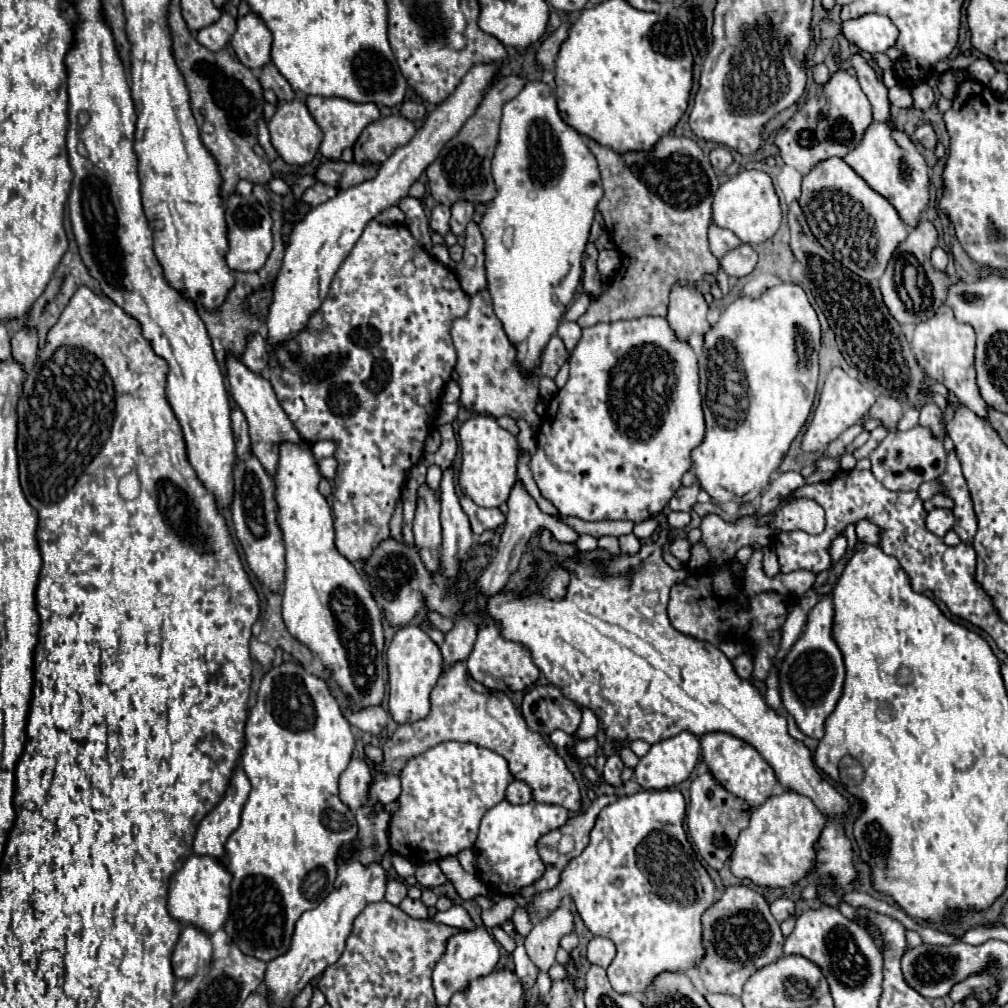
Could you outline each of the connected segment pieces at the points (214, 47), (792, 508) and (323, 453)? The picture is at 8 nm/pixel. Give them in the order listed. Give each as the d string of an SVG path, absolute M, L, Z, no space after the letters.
M222 13L222 17L214 25L200 29L196 39L210 51L220 51L230 43L234 31L236 31L236 19L230 17L228 13Z
M796 499L782 509L778 507L774 519L768 523L768 529L774 533L802 529L806 533L824 531L824 509L812 499Z
M318 441L312 445L312 453L316 455L316 459L324 459L324 457L332 457L336 451L336 443L334 441Z

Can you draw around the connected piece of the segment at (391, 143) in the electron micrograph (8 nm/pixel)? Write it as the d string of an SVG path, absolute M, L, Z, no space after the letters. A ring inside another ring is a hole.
M388 115L376 119L360 133L354 145L354 161L382 163L398 149L398 143L408 143L412 137L414 125L402 115Z

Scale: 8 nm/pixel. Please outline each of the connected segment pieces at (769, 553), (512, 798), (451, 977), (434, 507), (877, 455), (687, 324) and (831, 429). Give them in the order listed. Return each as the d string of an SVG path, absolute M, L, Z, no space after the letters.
M765 547L763 549L764 556L763 556L763 568L765 573L769 577L773 577L774 575L780 572L780 566L778 563L778 558L774 550Z
M512 781L510 787L506 789L506 801L510 801L512 805L516 803L530 803L532 801L532 791L526 783L520 781Z
M478 927L474 931L462 931L458 935L454 935L448 941L446 953L438 961L438 965L434 969L434 975L432 975L432 985L434 985L438 1005L448 1005L450 997L454 993L464 991L464 989L470 987L470 981L490 975L494 971L496 963L498 963L498 945L496 945L494 937L484 927Z
M426 483L418 487L416 517L414 517L414 539L420 547L420 555L428 571L438 571L440 567L440 501L436 491Z
M916 425L908 431L890 431L868 455L874 477L890 491L916 491L924 481L934 481L944 473L946 451L930 427Z
M676 283L672 287L666 319L676 335L680 335L680 339L688 341L692 333L704 335L708 331L710 325L706 319L706 311L708 303L694 283Z
M840 367L832 369L824 381L822 393L820 393L820 403L814 411L814 417L808 425L808 429L804 431L804 439L802 439L802 449L804 451L824 451L828 447L828 443L832 443L842 431L846 431L850 425L858 423L860 417L864 417L868 413L868 409L872 407L872 403L876 401L874 393L868 391L858 379L850 377L846 371L842 371Z

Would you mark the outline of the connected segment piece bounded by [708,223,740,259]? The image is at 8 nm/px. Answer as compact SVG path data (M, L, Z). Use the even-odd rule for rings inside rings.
M710 223L708 241L710 241L712 253L718 259L720 259L720 255L724 255L724 251L728 251L728 247L736 247L736 243L740 243L740 239L732 231L728 231L724 227L718 227L716 223Z

